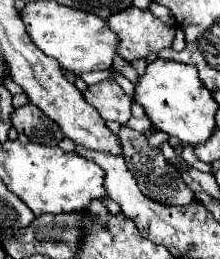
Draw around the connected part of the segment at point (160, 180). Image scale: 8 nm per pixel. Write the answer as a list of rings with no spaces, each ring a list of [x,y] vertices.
[[[127,126],[121,128],[119,132],[119,140],[123,144],[123,156],[125,156],[125,164],[129,166],[129,170],[133,172],[133,176],[137,178],[137,184],[141,188],[141,192],[145,196],[149,196],[151,200],[155,202],[161,202],[161,204],[167,204],[167,206],[183,206],[183,204],[189,204],[193,200],[193,192],[187,188],[187,184],[181,180],[179,172],[175,172],[175,168],[171,168],[169,164],[165,164],[165,158],[161,154],[159,148],[151,148],[147,144],[147,138]]]

